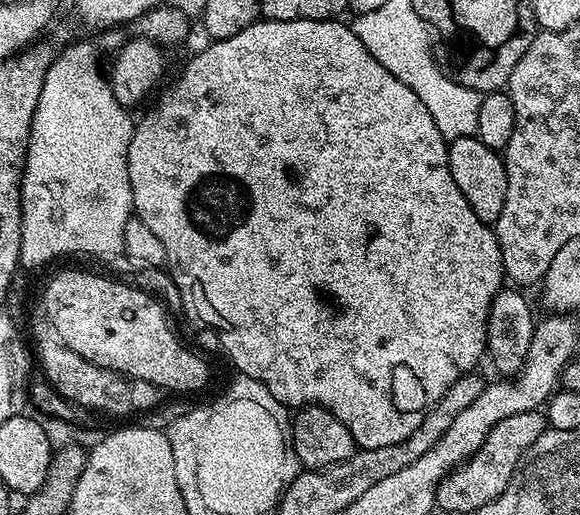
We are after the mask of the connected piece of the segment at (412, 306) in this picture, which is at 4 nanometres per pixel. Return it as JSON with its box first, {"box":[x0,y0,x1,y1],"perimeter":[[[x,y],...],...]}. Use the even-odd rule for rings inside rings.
{"box":[127,19,506,449],"perimeter":[[[258,19],[256,24],[247,26],[247,30],[239,30],[235,38],[226,40],[214,40],[206,43],[206,48],[202,52],[197,52],[185,64],[185,69],[177,76],[177,81],[162,94],[157,100],[157,105],[146,114],[142,120],[136,121],[131,146],[127,154],[127,174],[131,182],[133,191],[133,210],[136,219],[147,222],[147,226],[163,242],[166,261],[173,263],[173,280],[177,283],[177,292],[181,295],[181,300],[185,303],[185,308],[197,320],[202,320],[211,331],[217,332],[219,339],[225,343],[225,352],[233,359],[233,364],[238,369],[240,375],[250,376],[271,390],[273,397],[285,405],[289,410],[300,410],[311,404],[318,404],[320,408],[325,408],[355,438],[358,449],[394,445],[402,442],[413,430],[424,420],[424,416],[447,394],[447,390],[455,381],[463,375],[474,371],[480,362],[481,356],[486,355],[487,349],[485,339],[487,338],[487,318],[491,310],[491,302],[495,294],[501,291],[503,281],[506,279],[505,267],[503,266],[503,254],[499,250],[497,233],[490,225],[483,223],[467,206],[467,198],[463,198],[463,190],[455,186],[455,178],[451,178],[451,166],[449,165],[449,146],[439,134],[439,126],[435,126],[435,118],[423,106],[423,101],[419,99],[419,94],[411,90],[387,66],[380,64],[371,53],[367,46],[363,46],[360,38],[353,33],[352,27],[348,23],[340,24],[340,19],[332,20],[267,20]]]}

